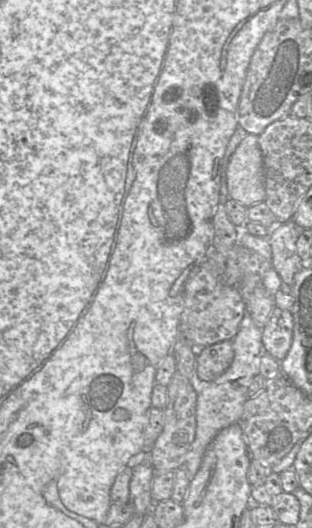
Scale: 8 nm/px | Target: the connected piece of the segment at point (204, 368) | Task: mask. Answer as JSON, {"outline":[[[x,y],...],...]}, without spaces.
{"outline":[[[222,341],[198,349],[196,375],[202,381],[220,377],[232,364],[234,350],[232,341]]]}

